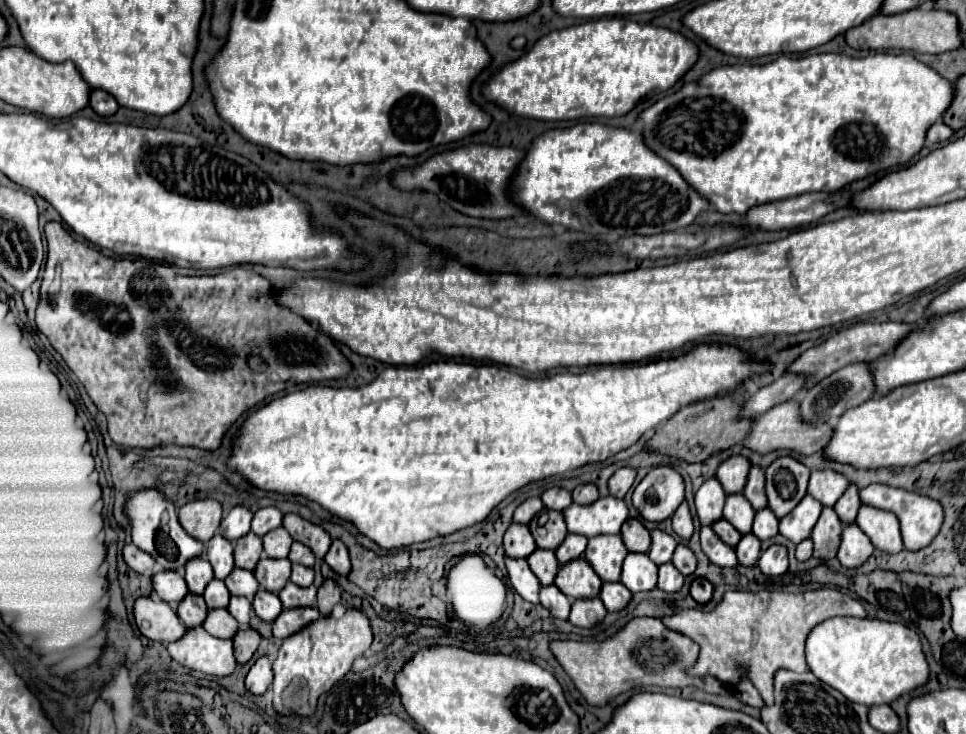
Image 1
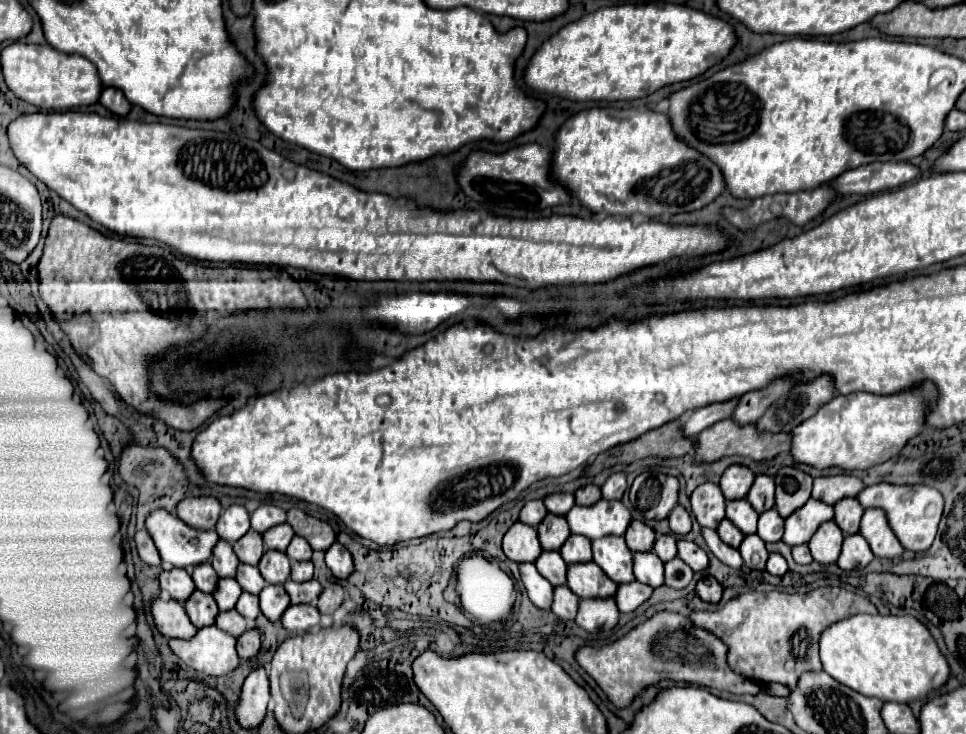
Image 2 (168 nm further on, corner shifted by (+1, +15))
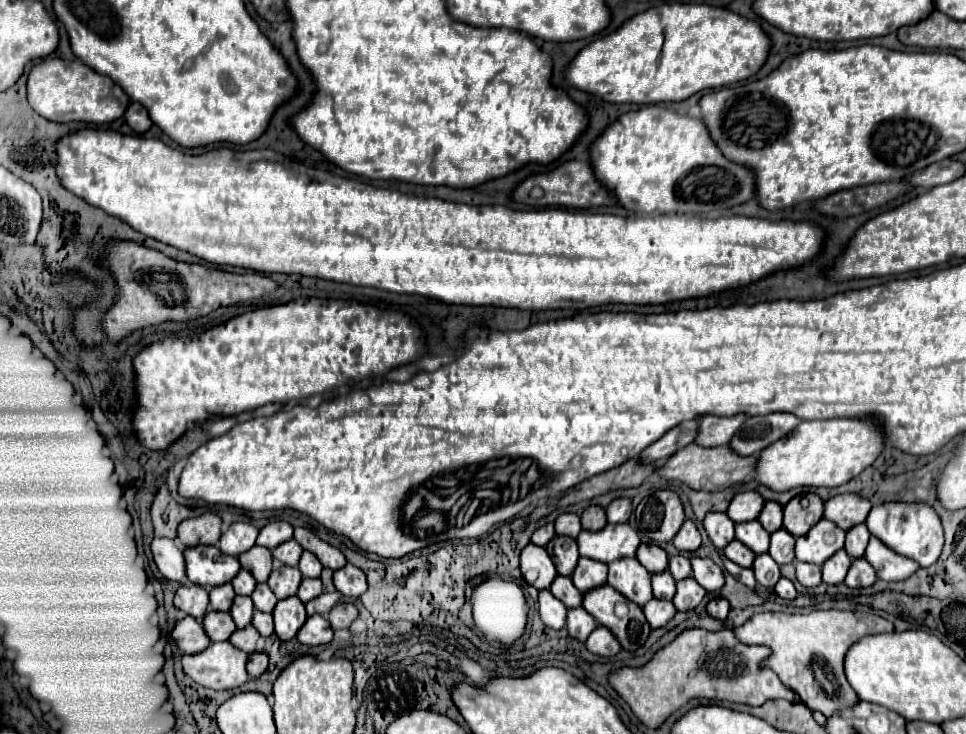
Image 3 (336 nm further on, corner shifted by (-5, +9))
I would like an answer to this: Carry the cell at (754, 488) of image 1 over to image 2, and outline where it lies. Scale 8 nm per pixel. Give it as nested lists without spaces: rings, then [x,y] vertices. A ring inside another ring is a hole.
[[[758,474],[746,498],[756,512],[764,512],[772,508],[774,506],[774,480],[766,474]]]

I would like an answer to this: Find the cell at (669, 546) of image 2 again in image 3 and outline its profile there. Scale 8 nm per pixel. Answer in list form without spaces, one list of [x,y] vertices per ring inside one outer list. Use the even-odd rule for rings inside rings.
[[[678,554],[678,556],[672,556],[668,570],[672,572],[674,580],[684,580],[684,578],[688,578],[688,576],[692,574],[690,558],[688,558],[688,556],[680,556],[680,554]]]

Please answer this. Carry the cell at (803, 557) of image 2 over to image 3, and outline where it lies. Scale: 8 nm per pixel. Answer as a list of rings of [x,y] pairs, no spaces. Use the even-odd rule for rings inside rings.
[[[796,562],[796,578],[806,588],[814,588],[822,582],[820,568],[814,564],[806,564],[806,562]]]

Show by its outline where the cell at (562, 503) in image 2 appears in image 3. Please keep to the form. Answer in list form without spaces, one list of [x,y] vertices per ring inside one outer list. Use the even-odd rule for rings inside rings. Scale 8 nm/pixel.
[[[560,514],[558,516],[558,520],[556,520],[556,534],[576,540],[580,530],[582,530],[582,526],[580,526],[578,514]]]

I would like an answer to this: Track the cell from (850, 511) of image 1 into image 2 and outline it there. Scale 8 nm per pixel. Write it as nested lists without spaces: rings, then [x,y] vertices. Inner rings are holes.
[[[844,498],[834,504],[834,522],[842,528],[844,534],[854,534],[858,532],[860,518],[862,518],[864,508],[856,498]]]

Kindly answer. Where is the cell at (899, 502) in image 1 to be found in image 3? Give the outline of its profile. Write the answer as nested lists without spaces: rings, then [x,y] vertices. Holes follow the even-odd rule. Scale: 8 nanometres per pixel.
[[[888,502],[888,504],[880,504],[874,506],[868,514],[866,526],[870,530],[872,536],[876,536],[880,542],[884,542],[886,546],[890,546],[890,550],[916,560],[922,568],[932,566],[940,554],[942,554],[942,546],[944,546],[944,530],[940,524],[938,514],[934,514],[932,508],[928,508],[926,504],[902,504],[902,502]]]

